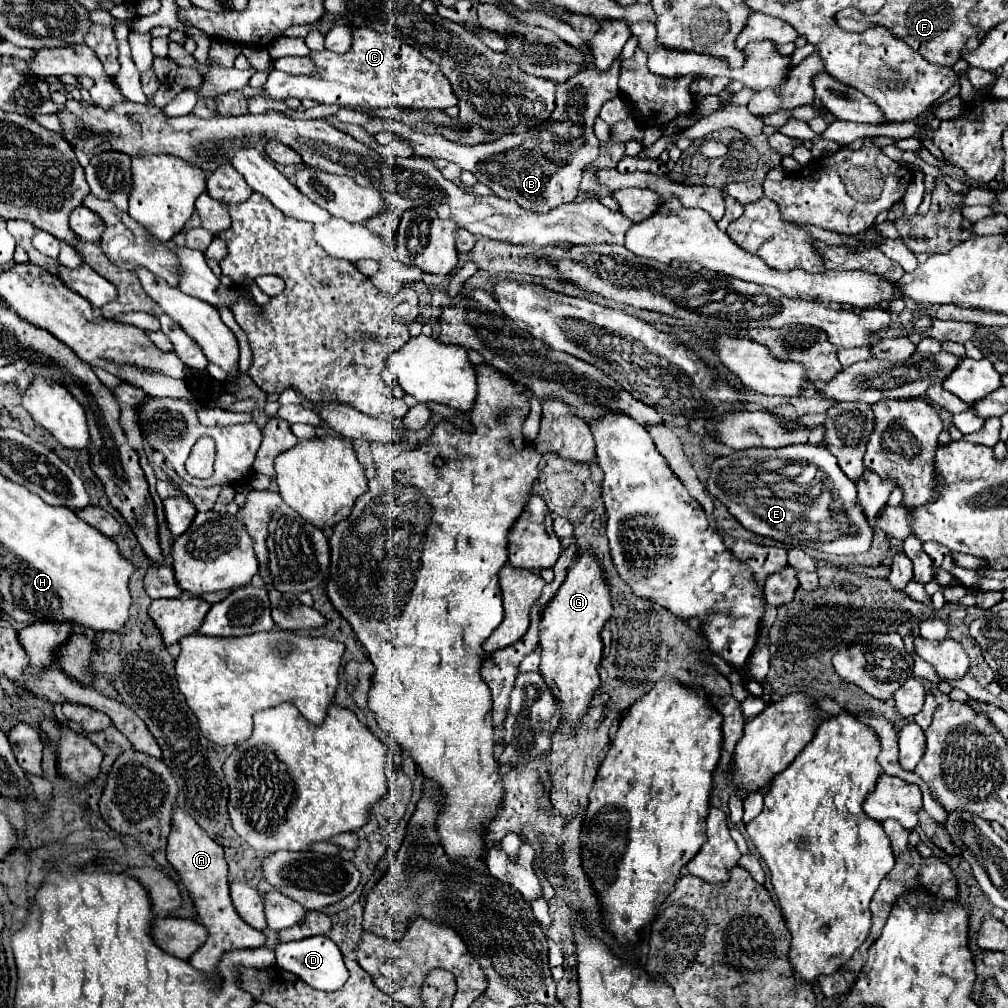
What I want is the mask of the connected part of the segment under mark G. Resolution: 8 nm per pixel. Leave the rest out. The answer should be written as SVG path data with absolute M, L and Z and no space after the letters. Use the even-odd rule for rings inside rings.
M592 551L580 553L540 619L540 673L560 701L562 719L568 723L576 723L580 719L600 683L596 671L604 647L600 631L612 617L612 611L610 585L604 579L600 559L592 555Z

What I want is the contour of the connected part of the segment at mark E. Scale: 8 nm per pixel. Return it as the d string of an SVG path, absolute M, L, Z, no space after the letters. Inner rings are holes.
M788 445L788 447L780 447L780 449L744 449L744 451L734 451L730 455L724 455L724 457L718 457L714 463L712 463L712 471L710 471L710 477L706 479L708 483L708 491L710 495L714 495L722 505L726 505L726 509L752 533L756 535L764 535L764 537L770 537L770 539L776 539L784 545L790 545L790 547L810 547L810 549L820 549L824 553L834 553L834 555L852 555L852 553L864 553L868 547L870 547L870 541L872 541L872 529L868 525L868 521L864 521L864 513L860 511L858 507L858 499L856 499L856 485L842 473L842 469L838 467L836 463L836 457L824 447L824 445ZM778 461L790 461L788 465L778 465Z

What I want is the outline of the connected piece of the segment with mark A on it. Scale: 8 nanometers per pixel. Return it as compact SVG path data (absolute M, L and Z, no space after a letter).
M174 807L172 811L172 831L168 837L168 861L174 865L174 869L180 873L184 885L188 887L190 895L194 897L194 905L198 911L198 917L202 925L208 929L210 937L208 941L190 957L190 965L196 969L204 971L207 977L210 977L215 984L218 984L218 978L215 978L216 963L222 957L224 951L232 949L250 949L250 947L264 947L266 945L266 935L262 931L256 931L234 909L234 903L230 899L230 885L226 879L228 867L224 861L224 851L222 847L212 841L204 829L180 807Z

